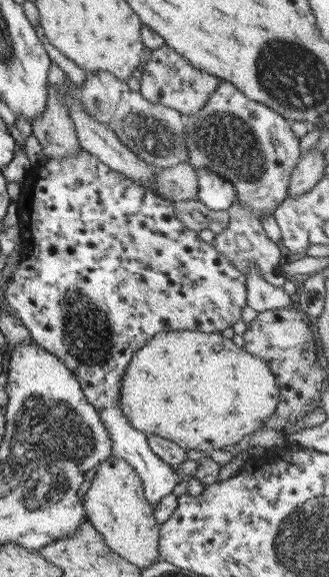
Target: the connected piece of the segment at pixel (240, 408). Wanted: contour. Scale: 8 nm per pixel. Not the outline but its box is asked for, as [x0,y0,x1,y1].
[118,331,278,452]

